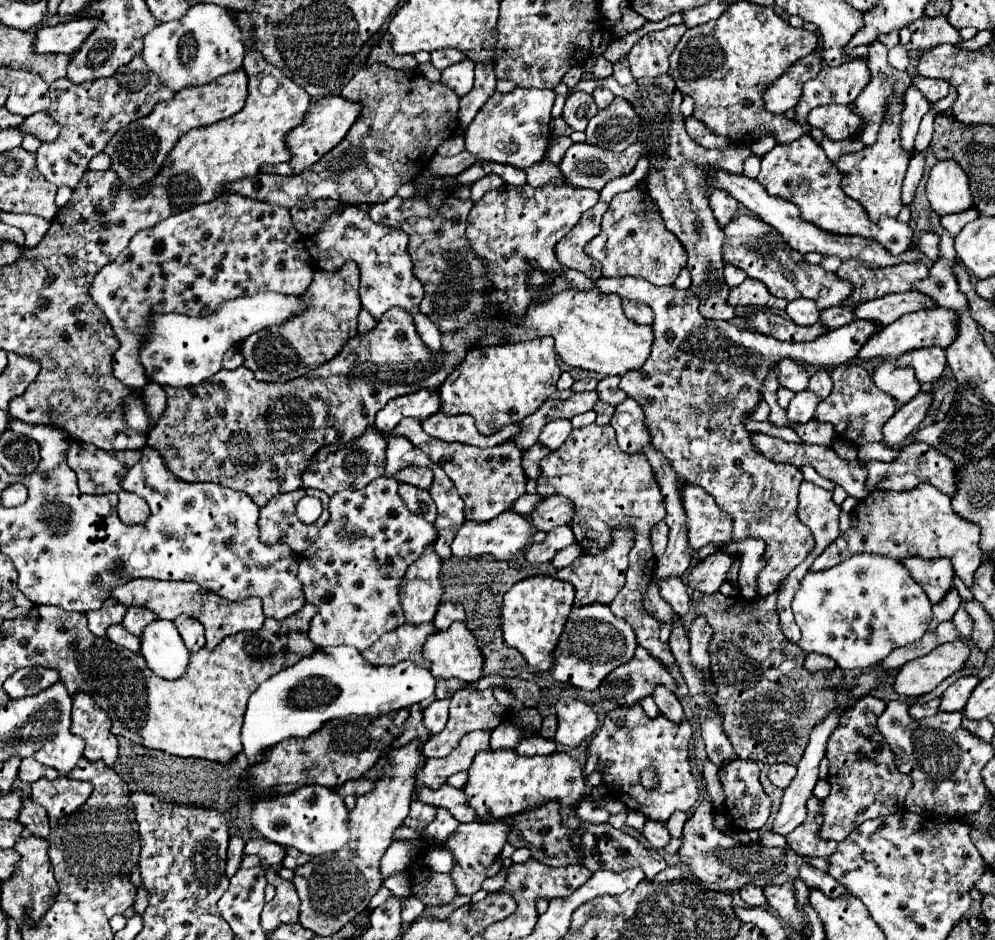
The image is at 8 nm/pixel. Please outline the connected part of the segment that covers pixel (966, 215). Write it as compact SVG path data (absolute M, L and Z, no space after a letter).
M971 207L971 209L967 209L967 211L951 213L951 215L941 217L941 227L943 227L951 237L957 237L957 235L959 235L959 231L961 231L967 223L975 221L977 217L979 217L977 209L975 209L975 207Z

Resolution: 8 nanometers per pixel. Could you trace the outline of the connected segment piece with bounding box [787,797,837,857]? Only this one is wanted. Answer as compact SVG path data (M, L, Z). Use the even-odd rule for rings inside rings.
M811 797L807 801L807 819L795 831L791 831L791 835L787 835L789 847L795 853L811 855L811 857L829 857L837 849L835 841L823 841L823 839L817 837L817 831L819 831L819 819L817 819L819 805L821 805L821 801Z

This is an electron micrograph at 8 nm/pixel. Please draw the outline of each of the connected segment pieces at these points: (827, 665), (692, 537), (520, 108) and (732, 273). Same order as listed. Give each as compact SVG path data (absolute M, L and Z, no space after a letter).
M807 655L805 667L807 667L807 671L815 673L815 671L821 671L821 669L835 669L837 665L835 665L833 659L827 659L827 655Z
M685 485L683 505L687 511L689 543L693 553L707 543L725 545L731 541L731 517L701 487Z
M519 89L509 93L495 91L487 103L473 117L465 129L465 149L477 159L507 163L519 169L527 169L539 163L551 141L551 107L555 103L555 91L551 89Z
M731 265L725 267L725 281L729 287L735 287L735 285L743 283L745 279L747 279L747 273L739 271L739 267L731 267Z

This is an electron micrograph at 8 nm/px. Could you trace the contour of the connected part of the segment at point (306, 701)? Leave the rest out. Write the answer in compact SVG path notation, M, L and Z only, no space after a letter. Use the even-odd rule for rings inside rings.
M339 645L339 647L315 649L313 655L299 659L299 663L295 663L293 667L287 667L275 673L271 679L263 681L249 697L241 728L243 751L251 765L251 761L259 761L261 753L271 749L285 737L307 737L329 719L343 719L349 715L383 715L397 709L409 709L411 705L427 697L433 697L435 685L437 685L435 677L431 677L427 669L417 667L411 661L403 661L393 667L385 667L385 665L373 667L367 661L363 661L361 653L355 647Z

